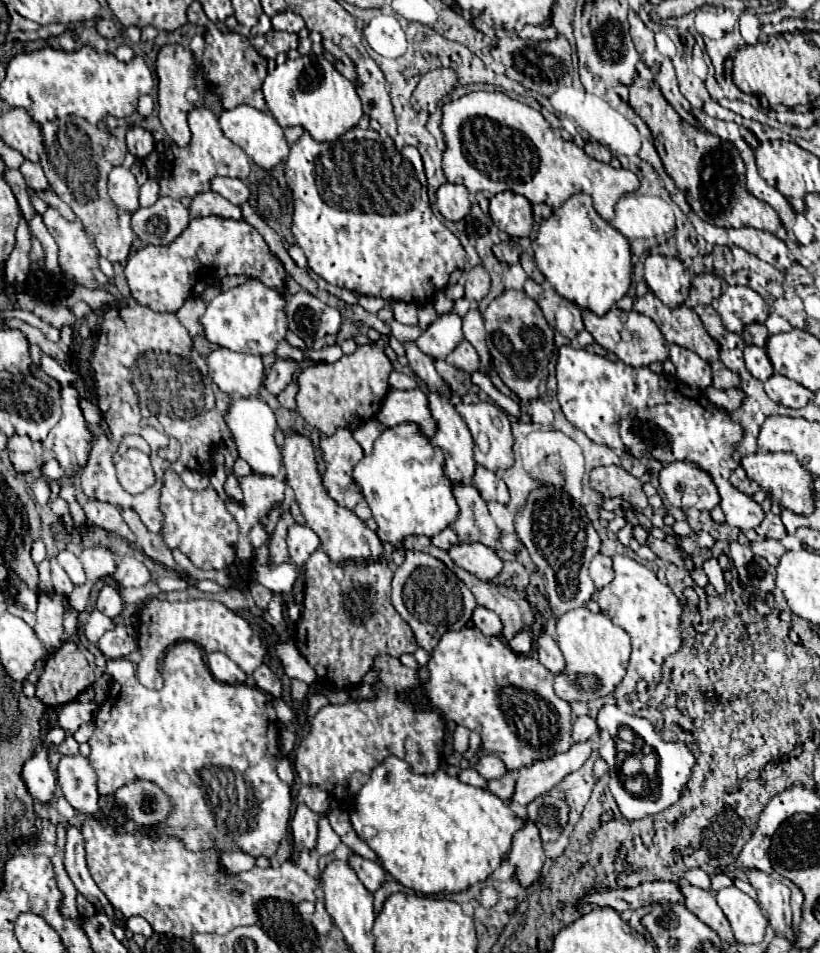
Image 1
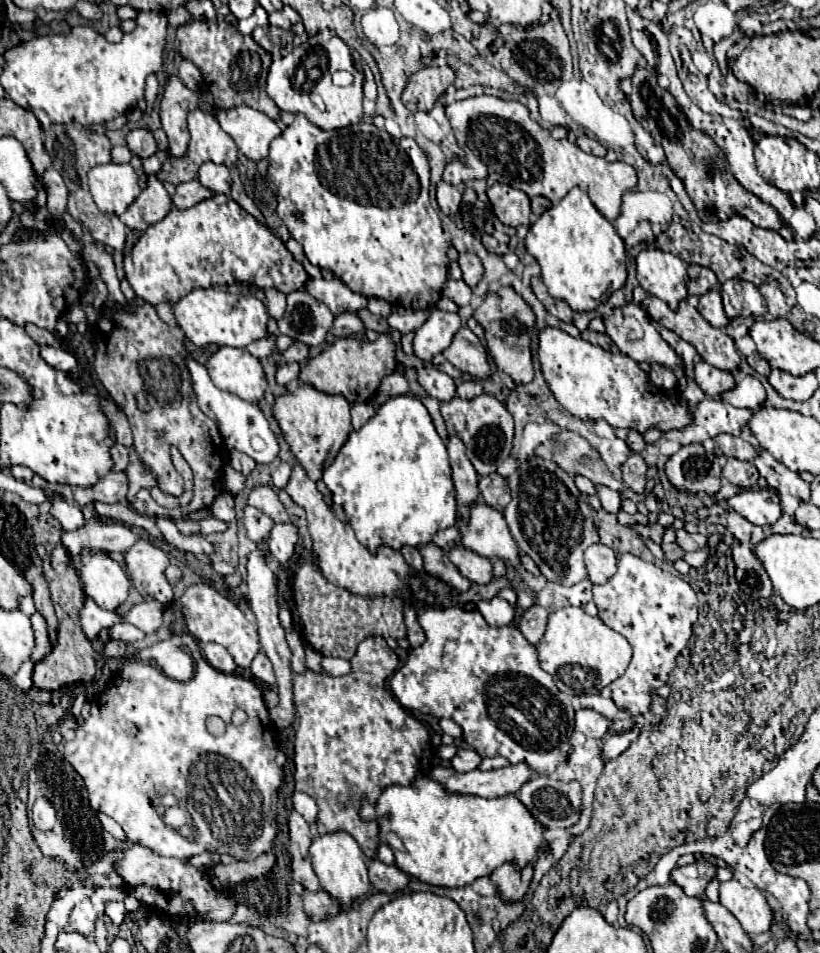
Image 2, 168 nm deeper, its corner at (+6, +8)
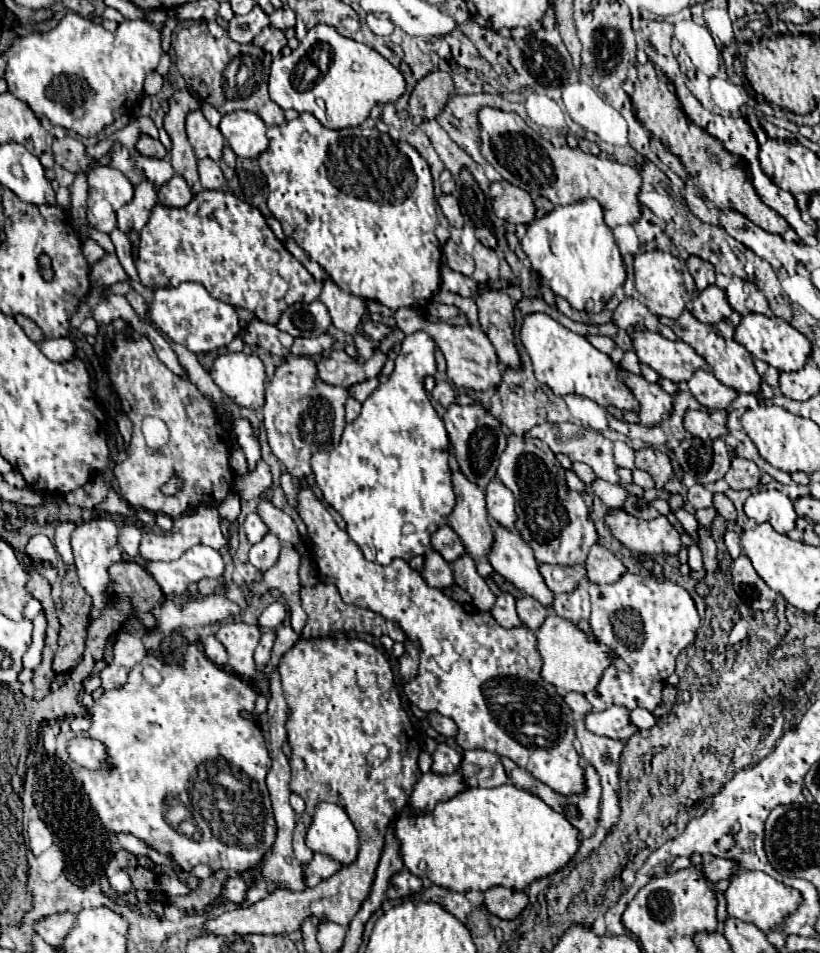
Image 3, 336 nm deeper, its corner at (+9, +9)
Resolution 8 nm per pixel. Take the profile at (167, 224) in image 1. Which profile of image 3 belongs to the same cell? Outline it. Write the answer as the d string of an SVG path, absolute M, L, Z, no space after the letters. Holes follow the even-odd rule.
M142 178L142 182L134 186L134 200L118 210L118 228L122 232L130 232L130 230L140 232L148 222L156 202L158 202L158 192L154 182Z

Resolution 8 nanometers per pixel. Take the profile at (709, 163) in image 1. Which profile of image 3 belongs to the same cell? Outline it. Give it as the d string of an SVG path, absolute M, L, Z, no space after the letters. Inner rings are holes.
M648 62L644 66L638 66L636 70L638 70L638 80L634 84L634 94L630 96L632 106L636 110L636 116L642 122L642 126L656 140L660 140L674 156L678 156L682 160L682 164L684 164L688 176L692 178L694 188L698 190L700 198L704 198L706 202L712 202L720 210L734 210L734 212L744 214L748 220L752 220L756 226L760 226L762 230L766 230L770 234L784 234L788 228L788 222L758 198L758 194L752 186L752 180L748 178L746 170L738 164L738 160L732 154L728 154L716 138L712 138L710 134L706 134L694 122L688 120L688 116L680 108L676 94L670 92L666 88L666 84L658 82L654 64ZM708 148L712 148L716 152L718 162L710 160Z

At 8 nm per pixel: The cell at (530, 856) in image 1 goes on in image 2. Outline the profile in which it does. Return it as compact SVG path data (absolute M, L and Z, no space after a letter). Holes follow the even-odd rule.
M505 863L491 875L497 893L505 903L521 901L529 889L531 877L533 877L533 865L527 865L523 871L517 871L513 863Z

